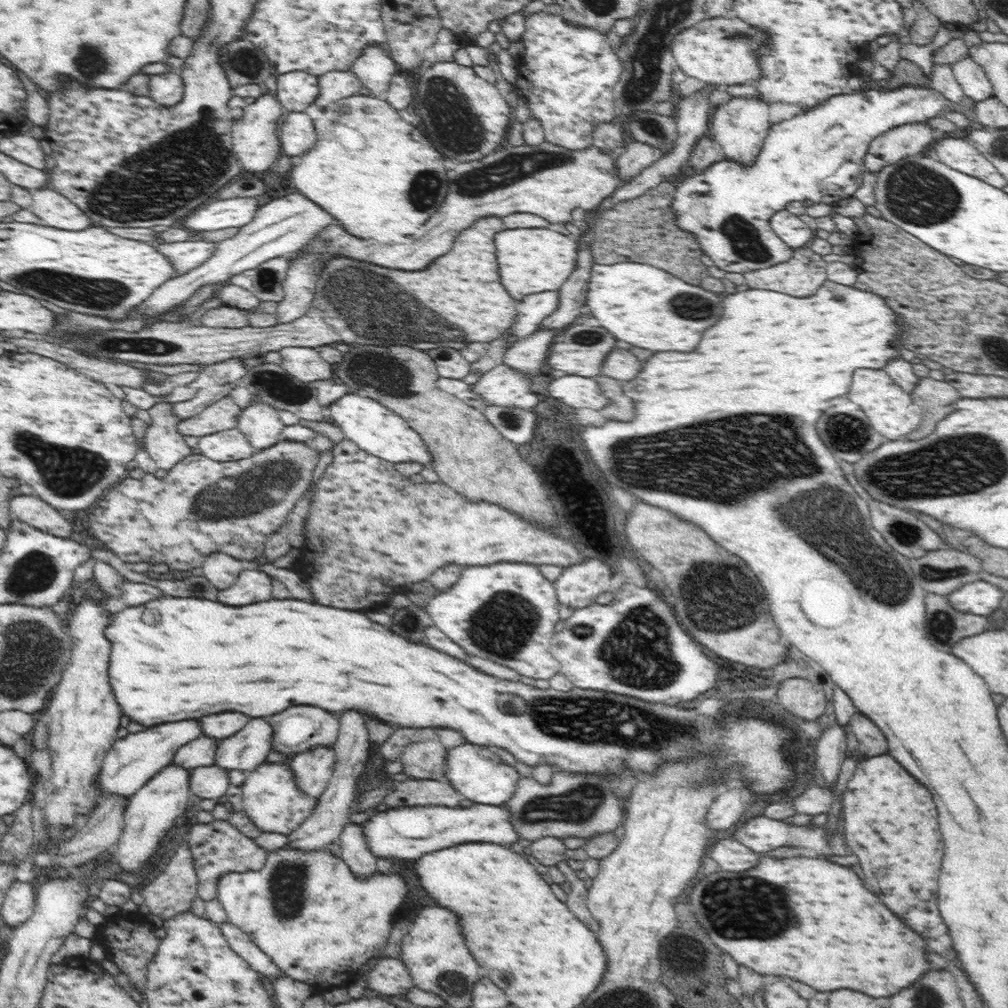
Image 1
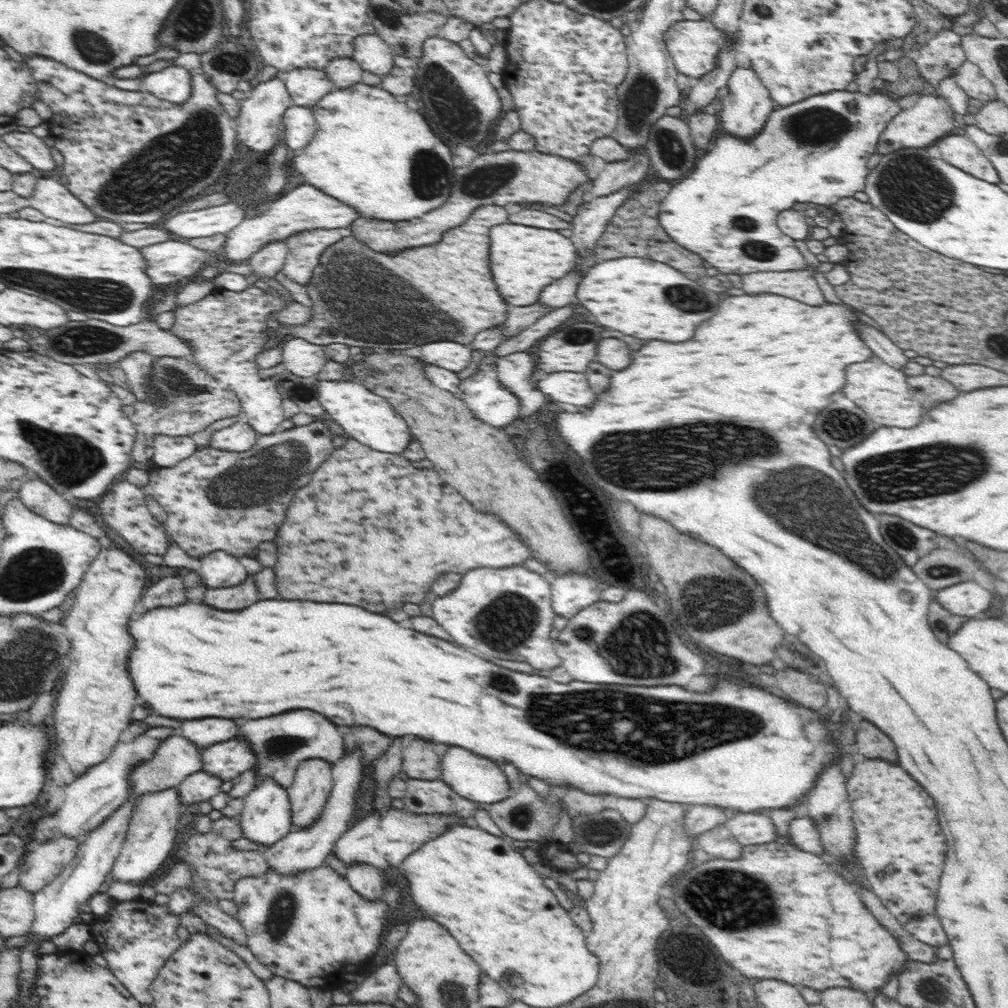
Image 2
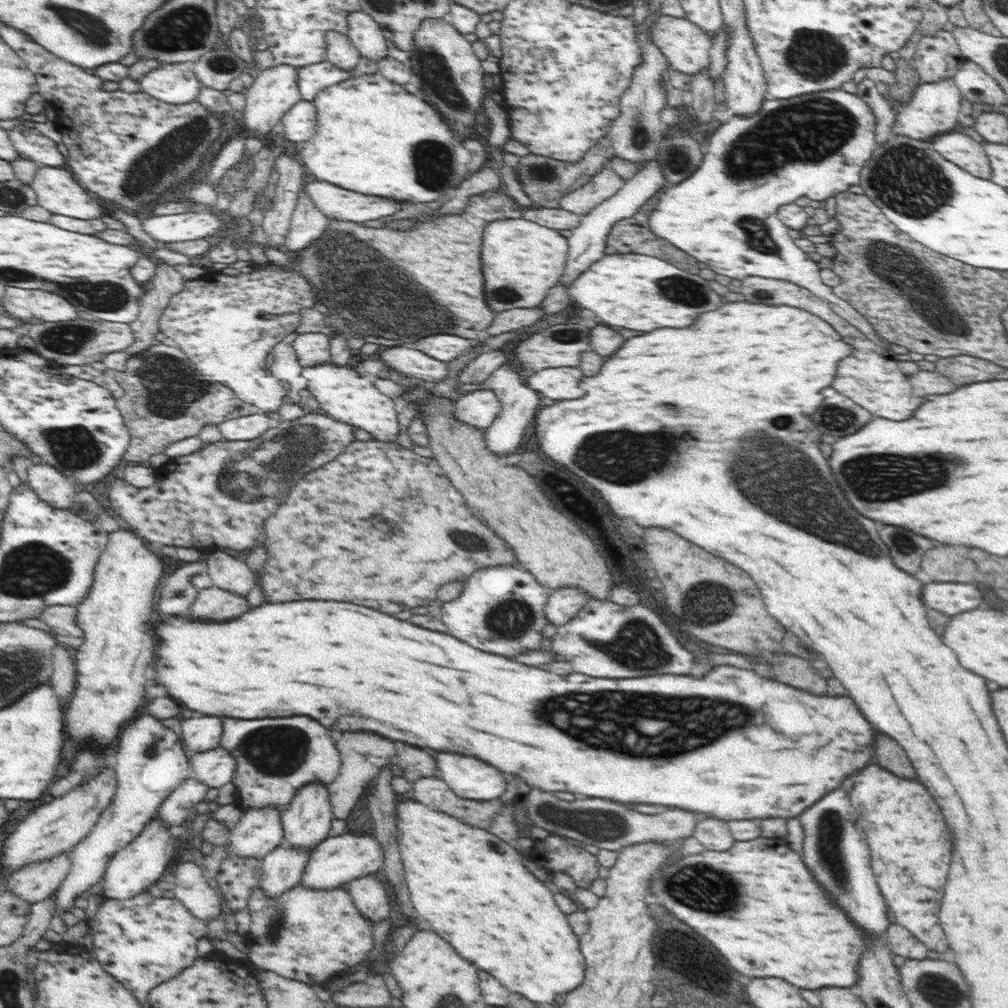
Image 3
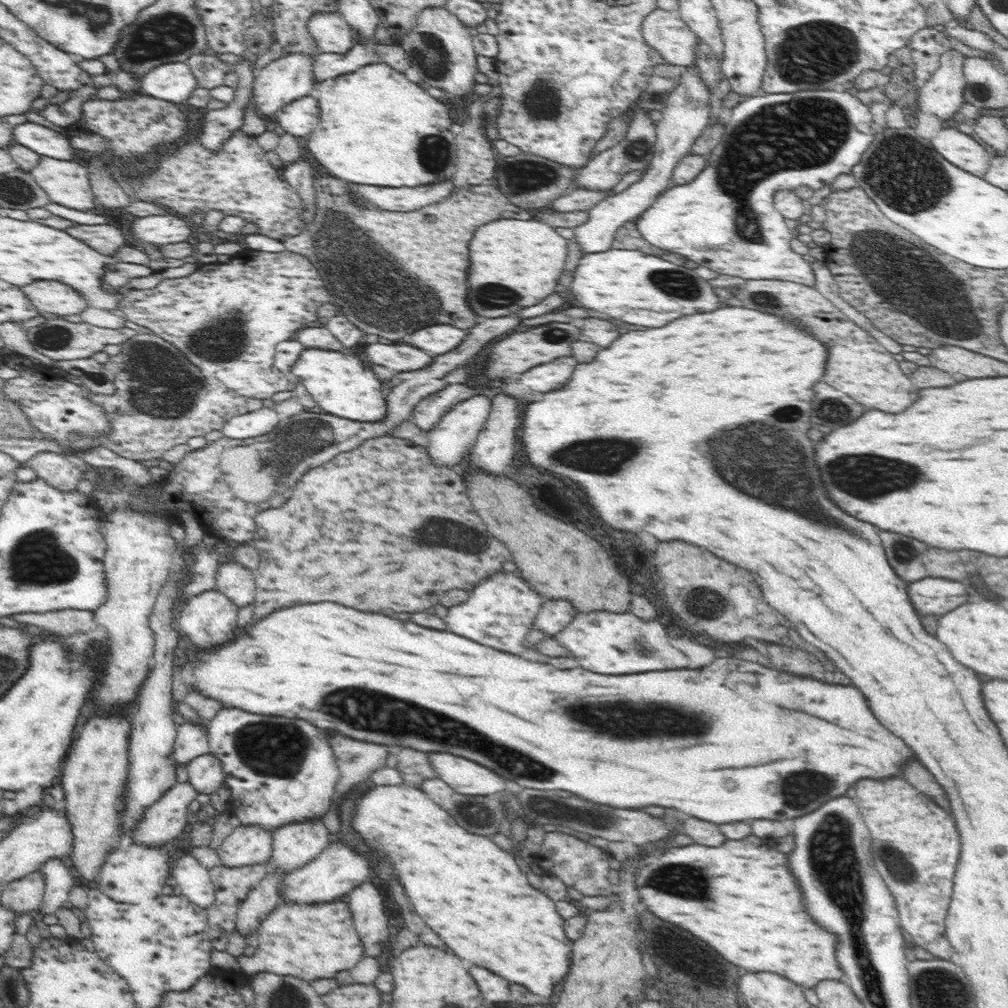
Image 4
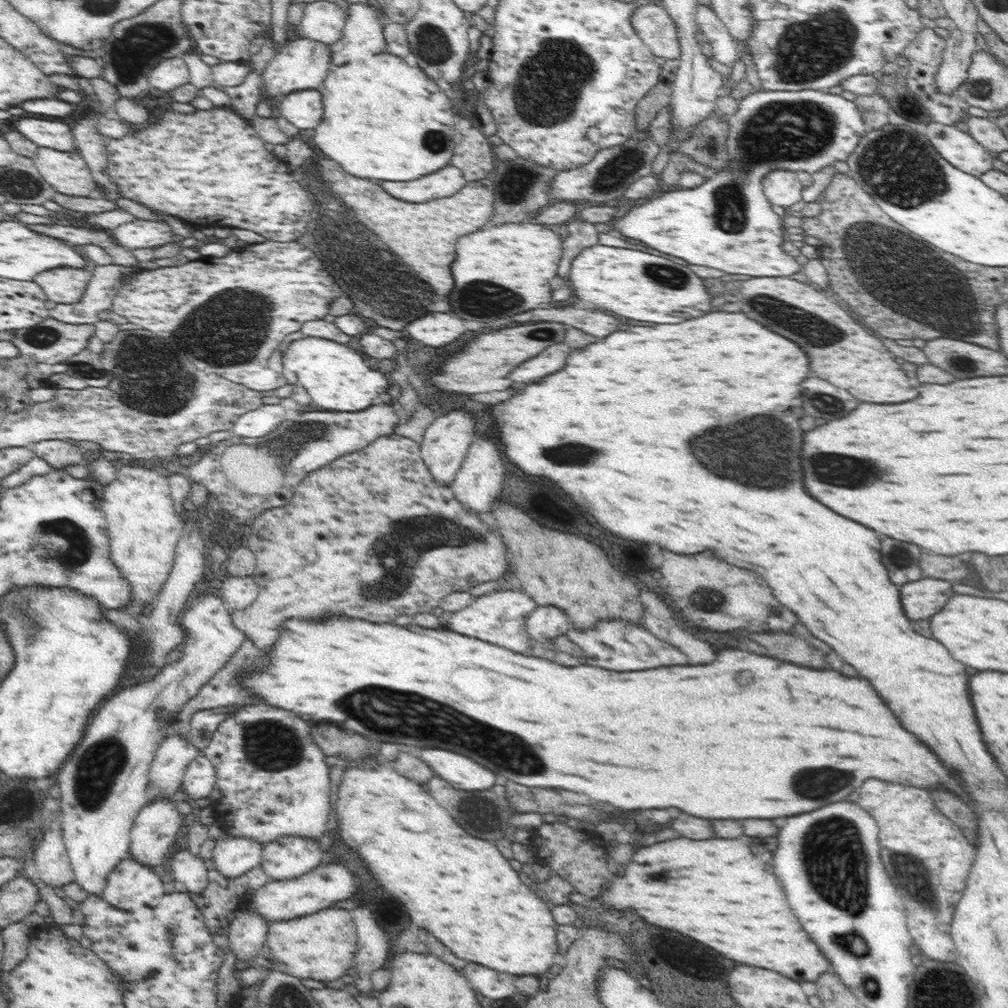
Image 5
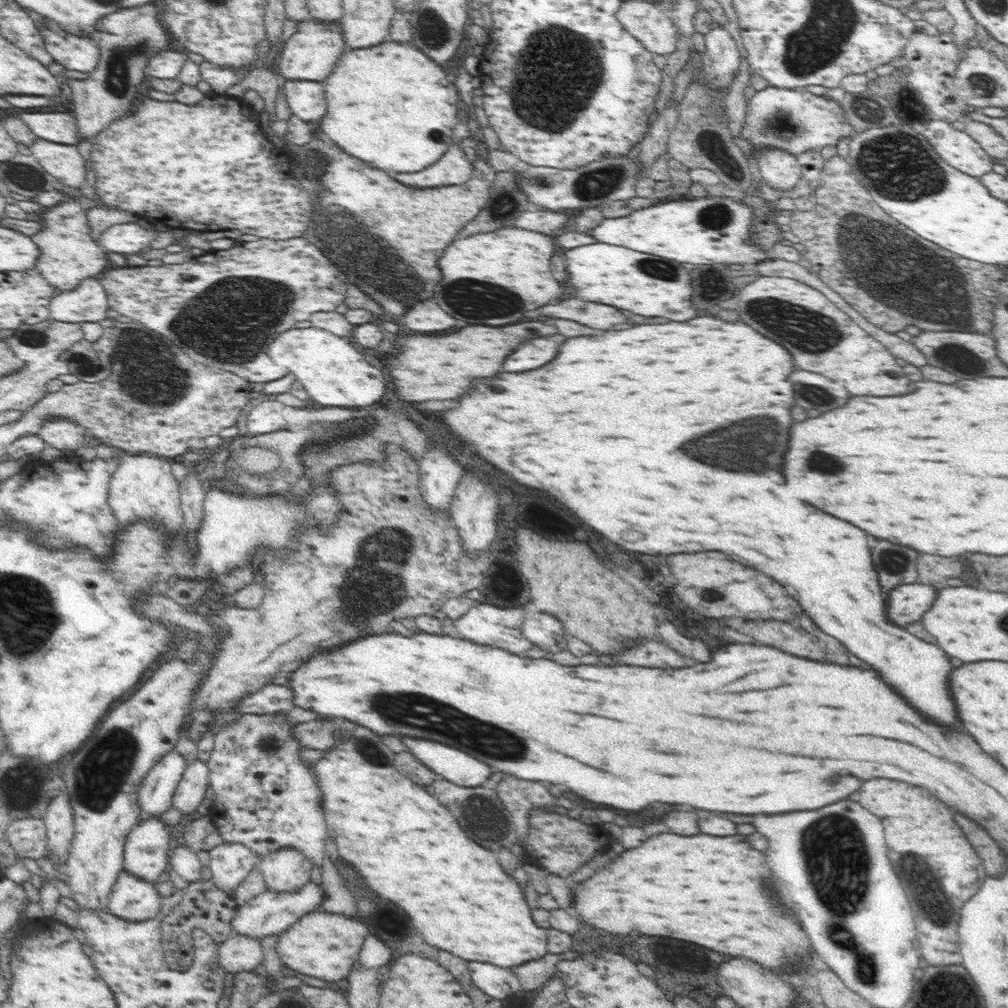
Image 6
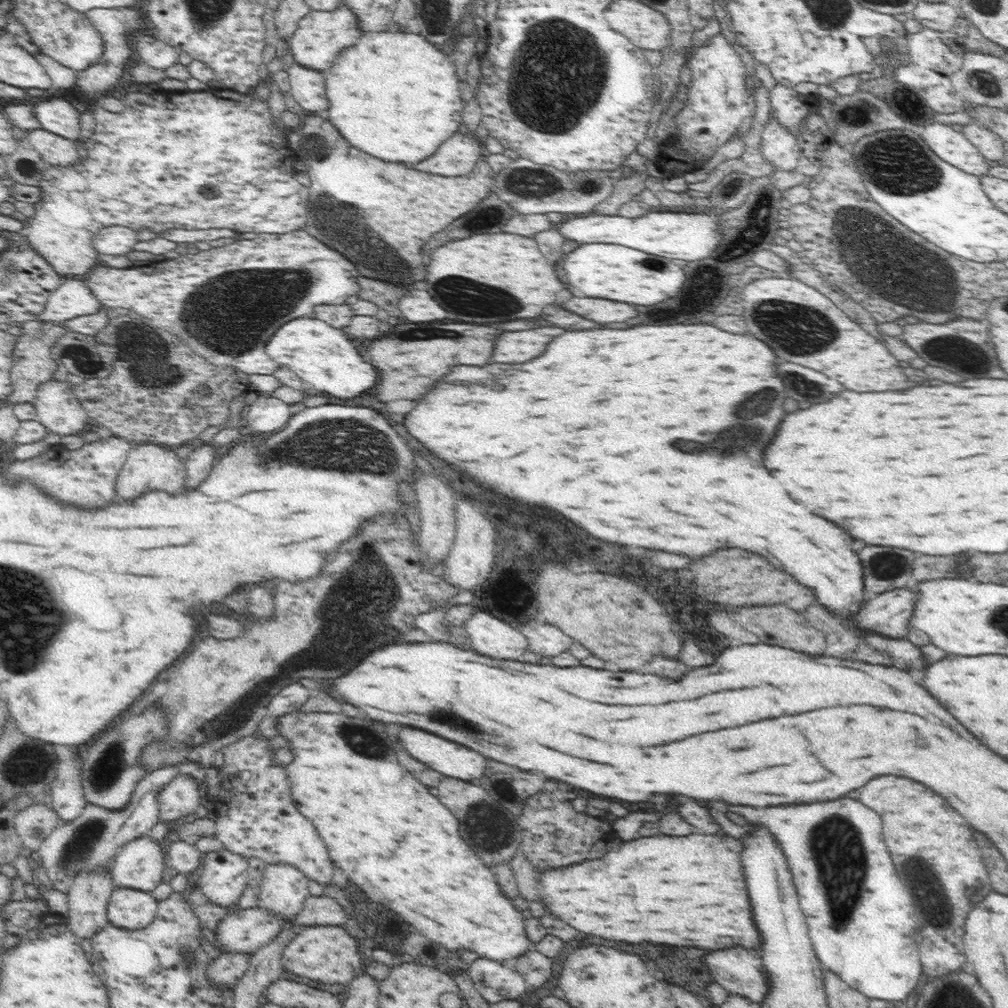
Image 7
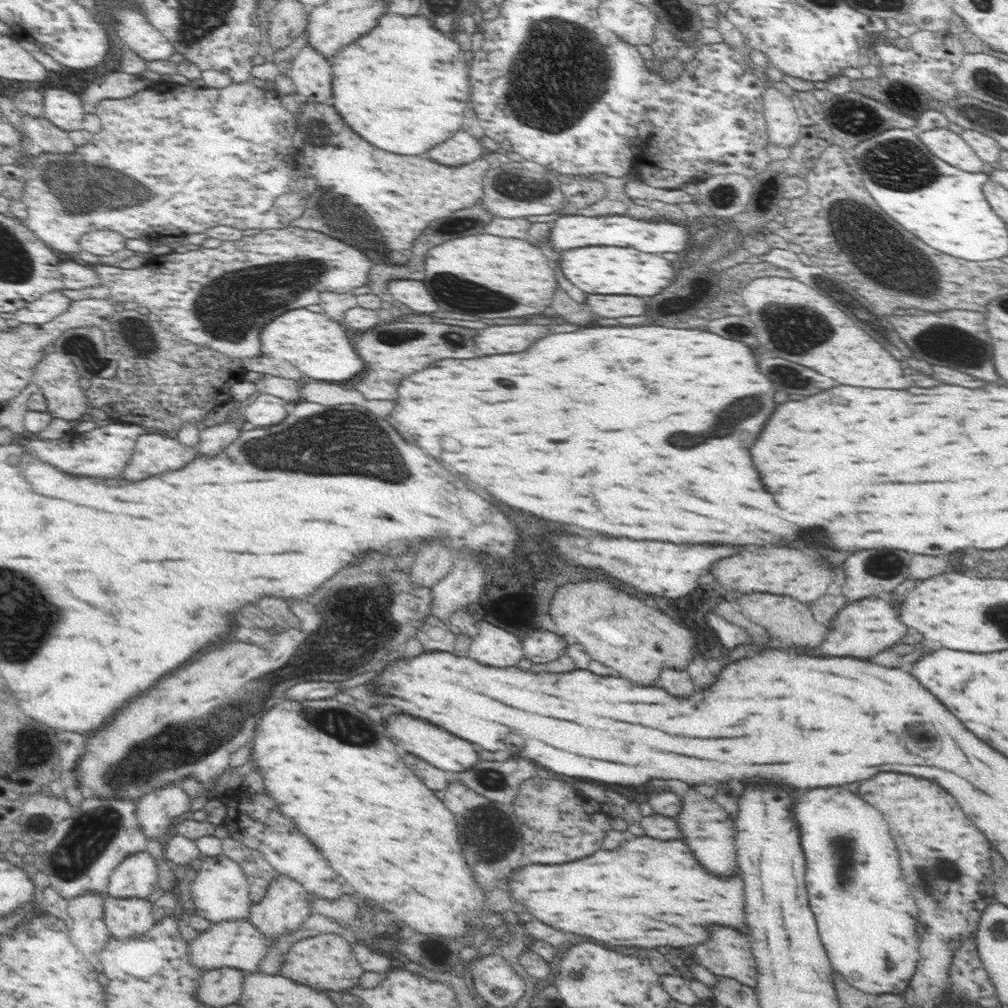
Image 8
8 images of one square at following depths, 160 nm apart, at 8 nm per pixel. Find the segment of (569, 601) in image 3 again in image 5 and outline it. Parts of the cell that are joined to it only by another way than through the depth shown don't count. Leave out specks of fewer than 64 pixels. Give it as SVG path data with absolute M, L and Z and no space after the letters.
M552 605L537 606L525 620L525 632L534 640L557 638L560 634L567 634L568 628L567 614Z

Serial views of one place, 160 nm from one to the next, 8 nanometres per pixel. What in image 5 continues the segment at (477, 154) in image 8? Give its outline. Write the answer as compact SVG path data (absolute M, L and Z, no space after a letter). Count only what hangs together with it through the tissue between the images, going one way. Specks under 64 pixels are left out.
M450 164L446 168L431 175L410 182L382 181L379 186L396 199L406 202L421 203L430 199L447 197L459 192L467 181L464 174L456 166Z

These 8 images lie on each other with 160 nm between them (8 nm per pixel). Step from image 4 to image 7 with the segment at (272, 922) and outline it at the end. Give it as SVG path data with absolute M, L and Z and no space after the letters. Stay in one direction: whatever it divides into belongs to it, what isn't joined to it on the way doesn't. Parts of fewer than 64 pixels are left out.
M332 926L303 927L292 942L288 942L284 956L284 968L292 974L306 976L326 984L348 984L354 976L362 972L362 958L358 954L356 940L344 928Z

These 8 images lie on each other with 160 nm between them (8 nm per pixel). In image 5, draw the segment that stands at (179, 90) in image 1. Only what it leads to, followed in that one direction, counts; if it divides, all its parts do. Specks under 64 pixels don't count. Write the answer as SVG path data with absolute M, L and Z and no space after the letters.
M182 56L168 57L152 68L148 80L151 87L170 92L190 83L189 68Z

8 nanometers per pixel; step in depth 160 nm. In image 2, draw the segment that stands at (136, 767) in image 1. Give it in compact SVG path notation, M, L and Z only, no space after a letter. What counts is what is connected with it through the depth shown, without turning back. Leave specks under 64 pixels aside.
M151 727L145 733L136 736L131 743L118 742L110 756L101 764L90 768L84 775L76 779L65 789L65 799L57 812L40 819L30 838L35 842L48 842L58 836L82 838L92 829L100 826L127 798L131 791L132 770L138 764L146 764L156 752L162 739L179 733L172 727Z

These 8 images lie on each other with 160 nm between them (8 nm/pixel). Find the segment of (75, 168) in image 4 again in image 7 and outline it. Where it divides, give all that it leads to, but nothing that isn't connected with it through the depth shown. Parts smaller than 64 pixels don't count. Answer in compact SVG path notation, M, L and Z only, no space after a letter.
M42 127L29 130L25 143L51 166L70 168L80 159L74 141L48 132Z

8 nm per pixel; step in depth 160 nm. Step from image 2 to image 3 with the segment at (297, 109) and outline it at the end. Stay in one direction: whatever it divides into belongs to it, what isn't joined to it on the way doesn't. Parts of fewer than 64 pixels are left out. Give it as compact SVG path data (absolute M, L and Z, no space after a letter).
M300 100L290 107L280 122L284 126L282 134L285 143L291 145L294 142L303 143L310 140L317 127L317 112L313 101Z

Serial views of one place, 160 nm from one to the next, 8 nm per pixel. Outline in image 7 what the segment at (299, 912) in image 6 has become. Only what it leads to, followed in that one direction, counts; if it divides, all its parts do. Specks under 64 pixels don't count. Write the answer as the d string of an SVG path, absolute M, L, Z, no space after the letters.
M260 906L246 910L238 909L235 913L229 913L224 917L215 928L215 936L218 940L216 948L220 952L243 952L253 955L254 952L274 940L280 929L287 923L286 918L266 913L260 909Z

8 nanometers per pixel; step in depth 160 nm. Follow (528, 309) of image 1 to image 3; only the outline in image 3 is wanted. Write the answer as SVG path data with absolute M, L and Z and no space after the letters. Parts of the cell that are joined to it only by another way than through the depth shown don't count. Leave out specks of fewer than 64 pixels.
M656 159L650 160L646 167L626 181L624 187L618 190L614 196L592 208L588 214L582 215L579 226L571 230L572 235L567 240L570 248L568 249L566 268L564 268L566 272L562 276L562 282L564 284L574 282L592 262L600 260L606 254L604 251L607 248L606 240L609 238L610 229L614 224L626 218L631 219L636 212L642 210L647 200L650 200L654 194L661 192L665 187L667 184L660 162Z

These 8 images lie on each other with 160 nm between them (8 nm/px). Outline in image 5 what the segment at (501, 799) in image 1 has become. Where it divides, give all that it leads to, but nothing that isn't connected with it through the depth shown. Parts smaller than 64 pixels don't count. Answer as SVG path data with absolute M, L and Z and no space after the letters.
M422 748L418 752L418 756L423 762L435 773L439 778L449 782L455 789L464 791L483 791L490 789L496 784L497 775L488 770L484 766L477 764L475 760L470 760L466 756L460 756L456 752L448 752L448 750L440 750L440 748Z

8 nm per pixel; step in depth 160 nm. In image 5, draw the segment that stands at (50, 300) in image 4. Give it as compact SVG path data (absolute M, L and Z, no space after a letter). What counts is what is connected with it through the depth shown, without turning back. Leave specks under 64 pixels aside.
M73 245L73 247L87 262L83 269L58 267L51 271L40 272L39 275L35 276L34 281L39 284L47 300L55 303L72 304L84 296L95 265L92 259L85 255L82 245Z

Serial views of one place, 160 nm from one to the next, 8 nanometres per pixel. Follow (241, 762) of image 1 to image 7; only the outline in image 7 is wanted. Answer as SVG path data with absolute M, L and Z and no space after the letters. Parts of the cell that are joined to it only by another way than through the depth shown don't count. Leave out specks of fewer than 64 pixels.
M178 775L163 786L158 797L159 821L164 823L194 813L200 804L199 786L192 775Z

